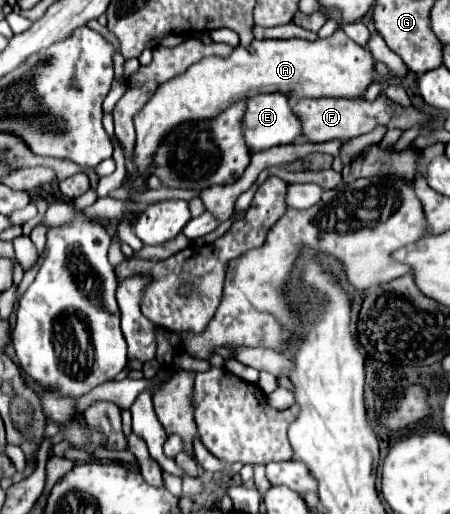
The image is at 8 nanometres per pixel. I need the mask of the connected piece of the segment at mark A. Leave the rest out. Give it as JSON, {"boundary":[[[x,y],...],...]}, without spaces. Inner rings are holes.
{"boundary":[[[342,29],[328,39],[264,39],[248,47],[238,45],[230,57],[204,57],[190,65],[178,77],[156,89],[152,99],[134,117],[138,165],[146,165],[158,147],[158,141],[178,123],[212,119],[228,109],[234,101],[250,99],[260,93],[286,91],[294,99],[300,97],[360,97],[372,83],[374,57],[368,49],[356,45]]]}

